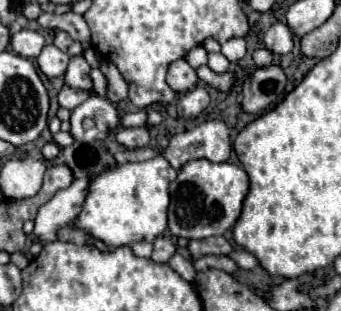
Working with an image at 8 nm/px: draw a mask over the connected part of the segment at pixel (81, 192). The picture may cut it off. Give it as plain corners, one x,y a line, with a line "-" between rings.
86,175
82,179
74,179
74,183
68,189
62,189
56,193
46,205
40,207
34,223
34,235
44,241
54,241
54,229
64,227
72,217
76,217
82,209
84,197
88,195
88,185
92,181
92,175

